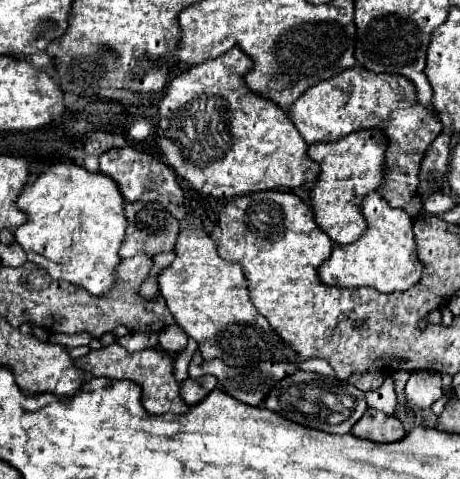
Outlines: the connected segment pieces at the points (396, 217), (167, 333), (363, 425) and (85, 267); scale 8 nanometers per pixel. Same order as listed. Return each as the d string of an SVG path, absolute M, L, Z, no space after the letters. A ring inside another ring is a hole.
M368 193L362 201L366 217L366 235L350 245L336 245L332 255L318 267L318 277L330 287L374 287L380 293L406 291L418 283L422 263L414 253L414 235L410 215L402 209L392 209L378 193Z
M170 325L170 327L166 327L166 329L158 335L158 343L160 343L166 351L170 351L170 353L182 351L182 349L186 347L186 341L188 341L188 337L186 337L186 333L184 333L178 325Z
M368 409L364 417L354 425L352 435L376 443L394 443L406 435L404 425L394 417L376 409Z
M56 163L48 167L32 185L22 189L16 199L16 207L24 211L26 223L14 231L14 239L24 249L28 261L46 269L52 279L82 285L90 295L106 295L108 289L112 289L114 269L120 263L118 249L128 221L124 217L124 201L118 185L110 177L104 177L102 173L94 175L72 163Z

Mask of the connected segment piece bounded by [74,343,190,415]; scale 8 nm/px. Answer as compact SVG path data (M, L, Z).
M114 343L100 351L90 351L88 355L74 361L84 373L92 377L108 377L108 379L130 379L140 385L142 389L142 405L150 415L162 415L162 413L176 413L182 415L190 407L180 397L180 385L172 375L174 357L170 353L160 353L154 349L144 349L138 353L128 353L122 345Z

